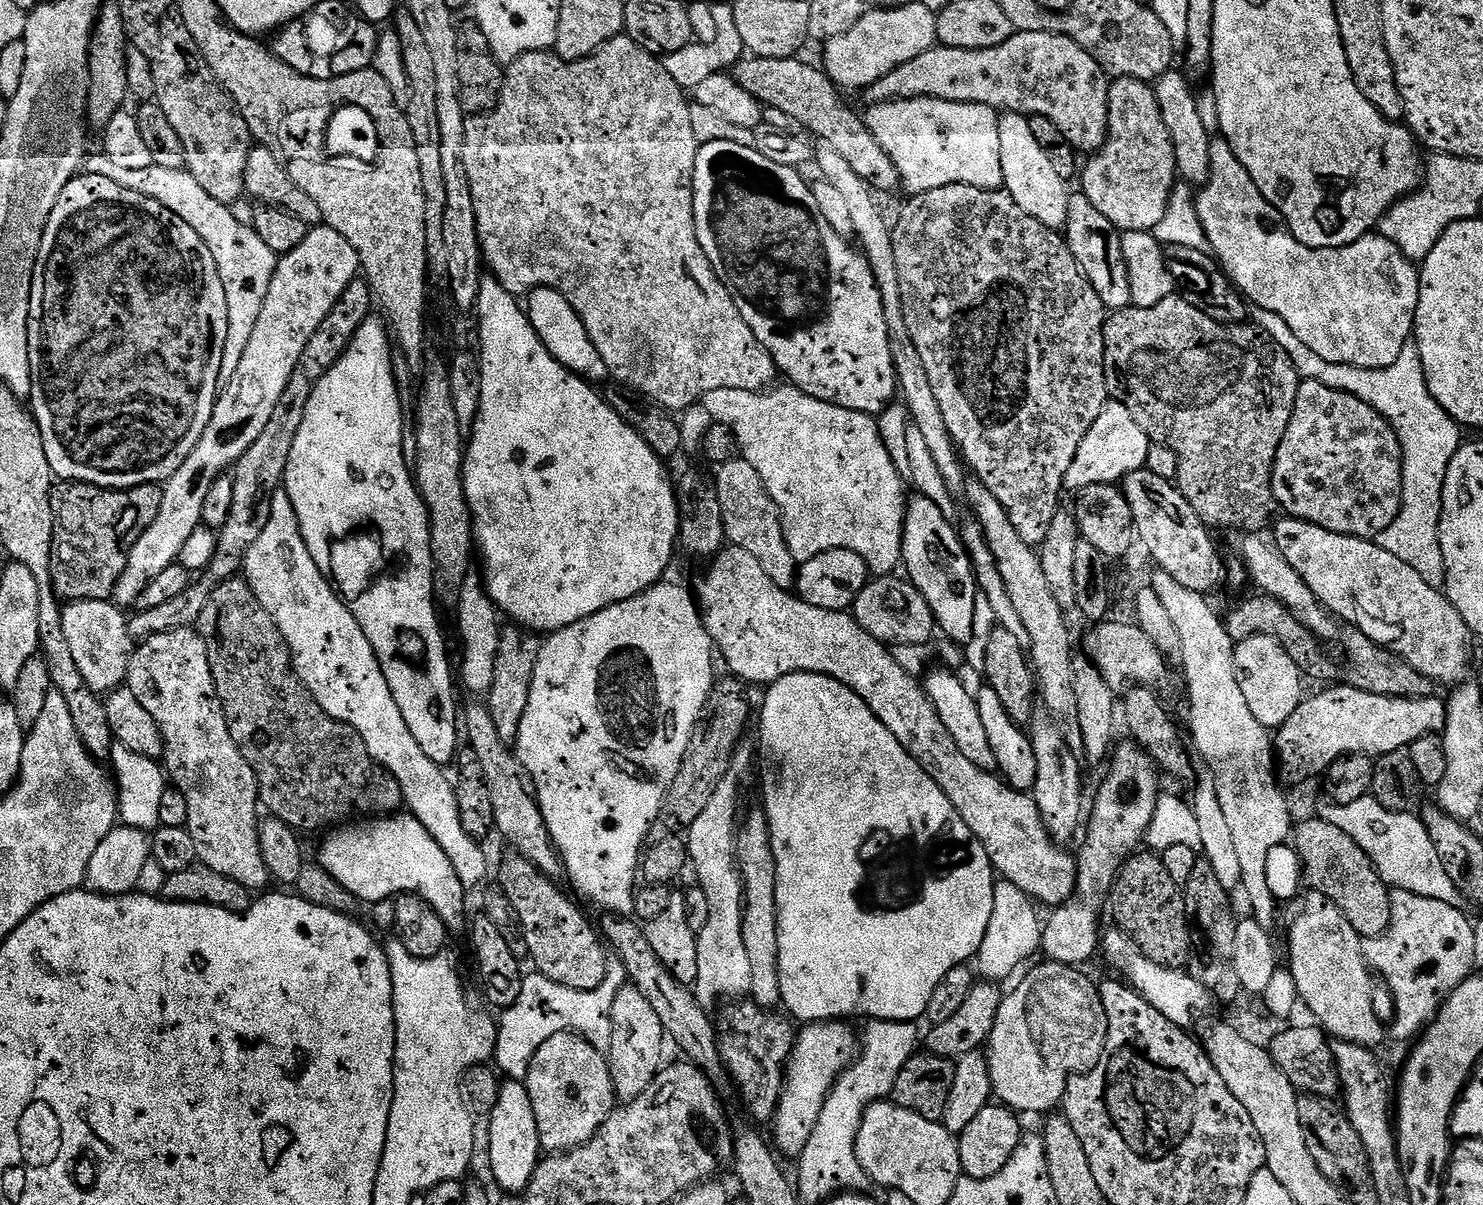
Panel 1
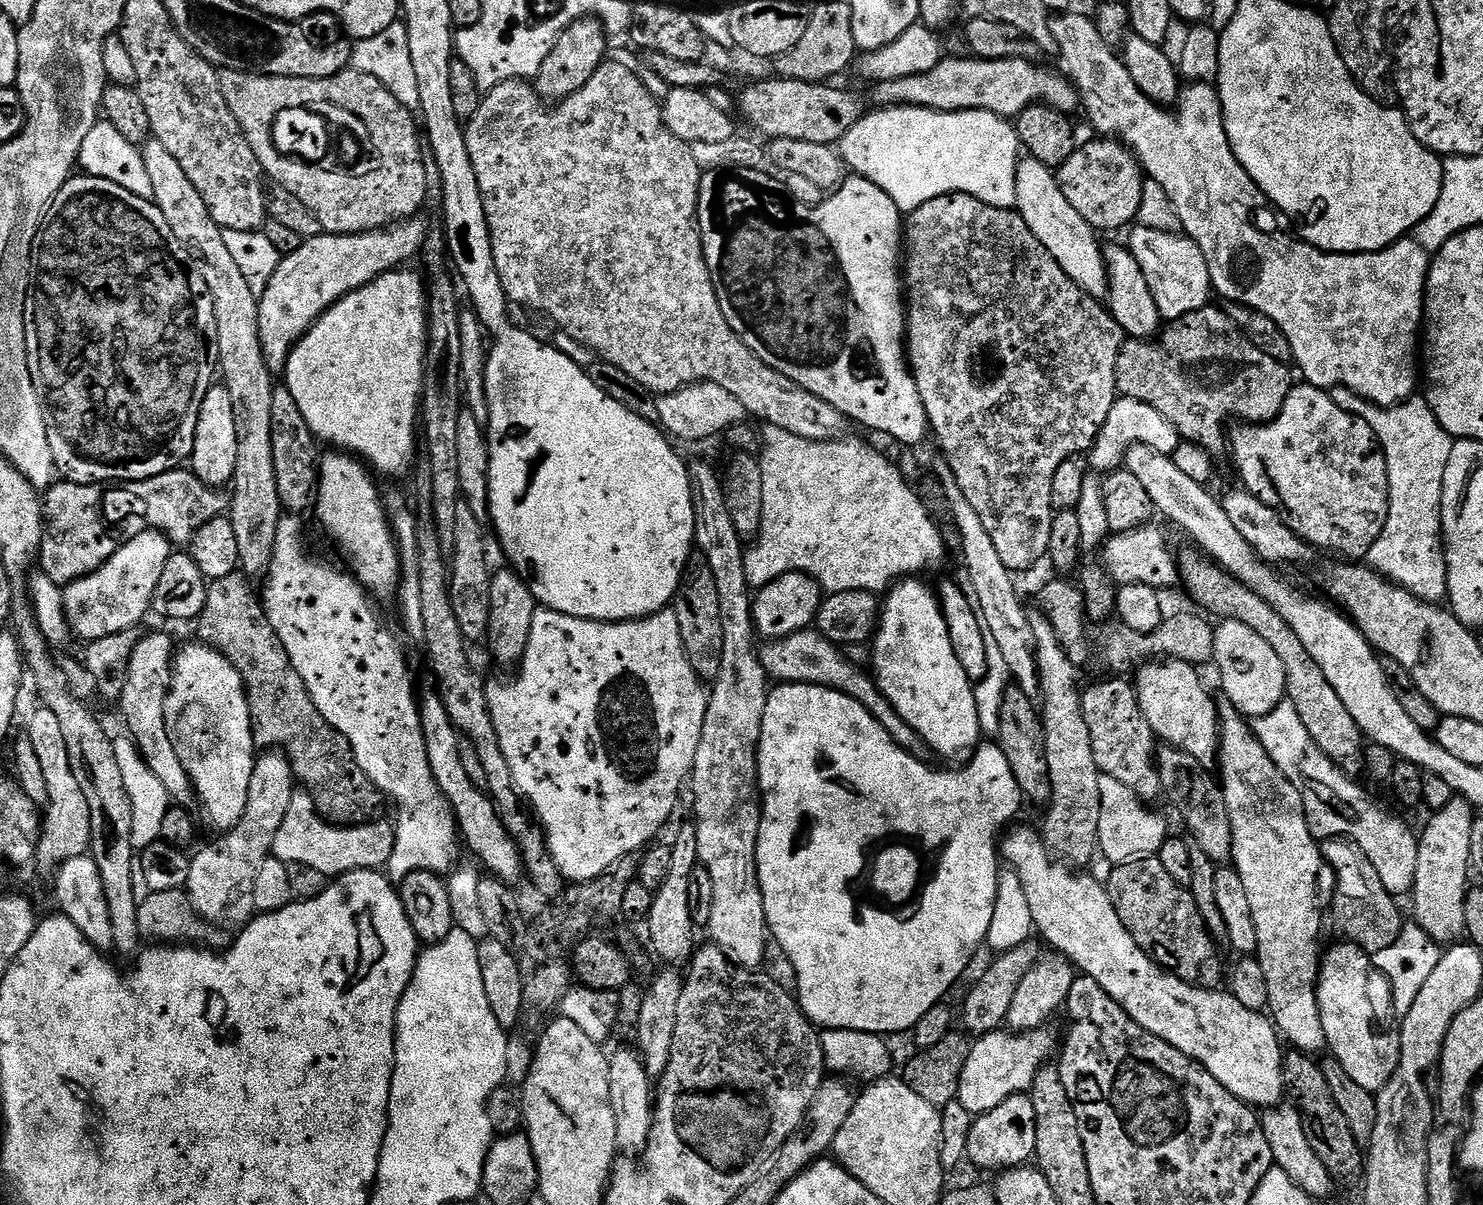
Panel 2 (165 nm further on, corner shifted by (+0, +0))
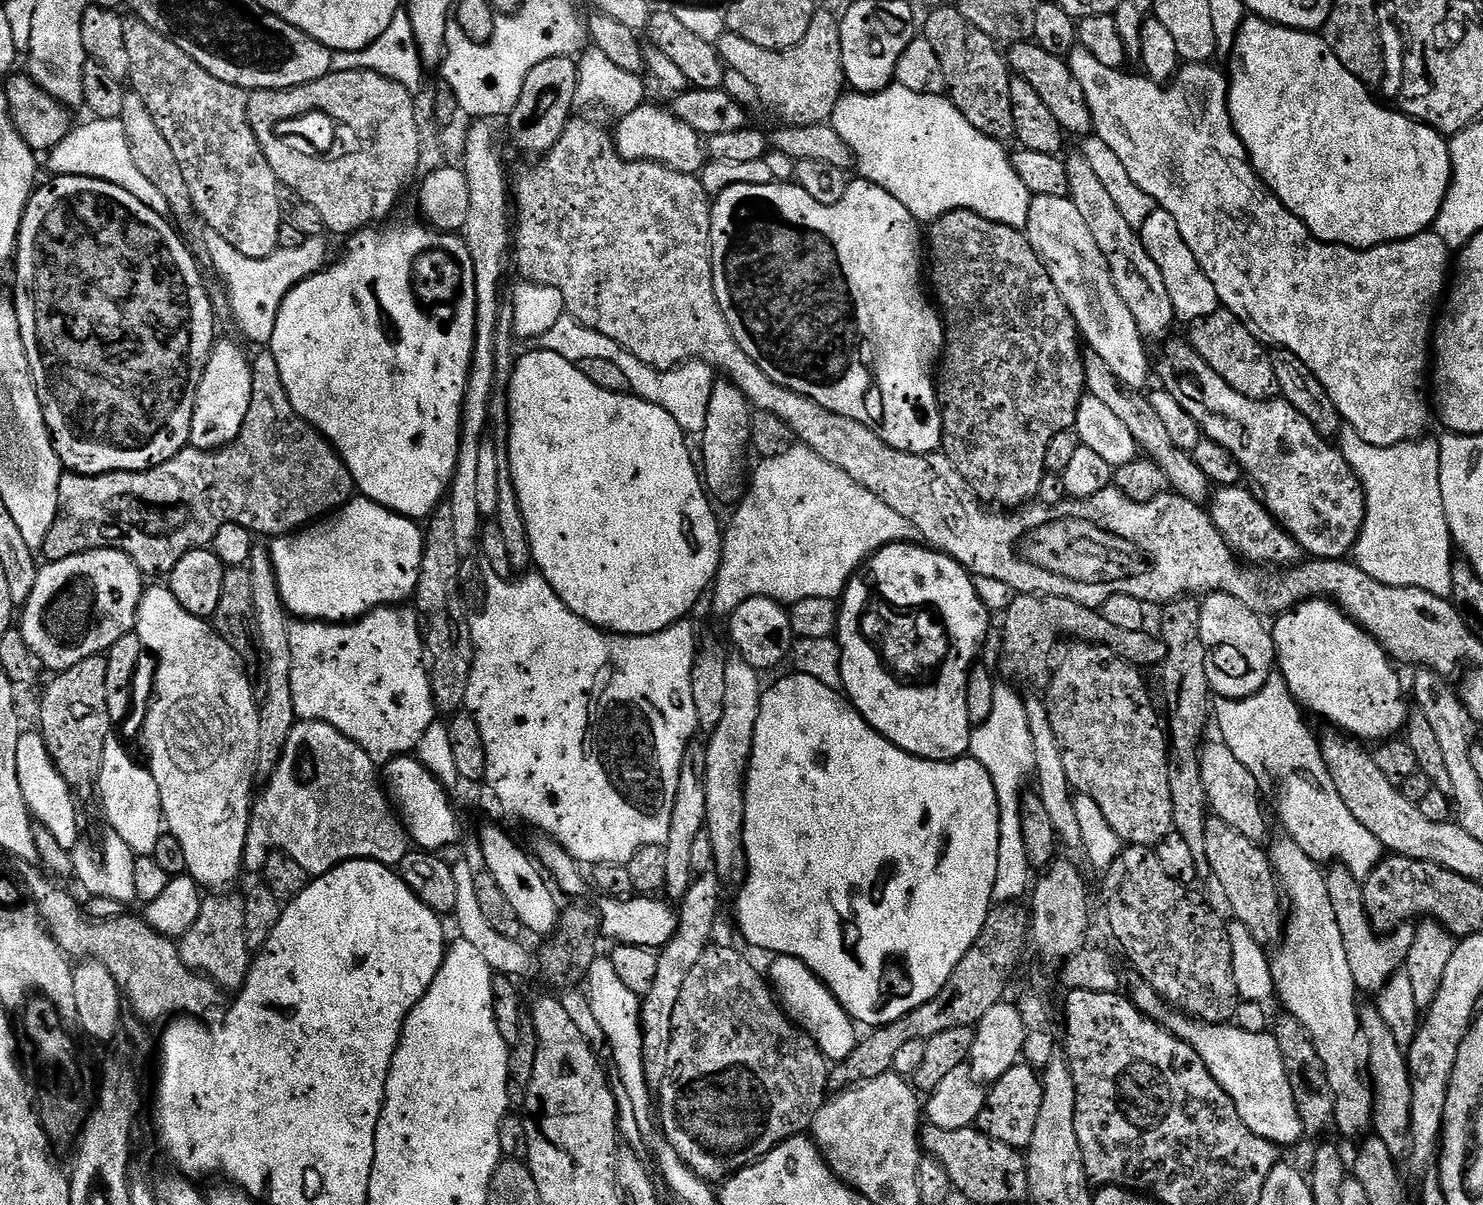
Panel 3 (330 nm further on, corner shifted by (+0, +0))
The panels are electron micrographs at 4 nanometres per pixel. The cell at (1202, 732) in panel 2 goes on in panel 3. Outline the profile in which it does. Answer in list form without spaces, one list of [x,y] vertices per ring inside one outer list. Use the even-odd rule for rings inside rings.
[[[1210,742],[1203,745],[1200,753],[1202,786],[1205,788],[1207,807],[1217,820],[1226,822],[1246,838],[1257,842],[1263,841],[1268,832],[1268,816],[1264,813],[1264,804],[1260,801],[1262,789],[1260,783],[1234,758],[1232,751],[1223,742]]]

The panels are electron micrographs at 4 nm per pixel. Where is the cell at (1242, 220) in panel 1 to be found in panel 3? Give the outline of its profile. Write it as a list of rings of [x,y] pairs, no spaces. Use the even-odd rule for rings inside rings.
[[[1077,46],[1066,59],[1074,78],[1078,78],[1078,83],[1082,85],[1082,94],[1086,94],[1086,106],[1090,106],[1092,132],[1098,138],[1102,138],[1102,142],[1106,142],[1106,146],[1110,146],[1114,154],[1118,154],[1122,166],[1126,166],[1126,174],[1130,174],[1130,178],[1134,181],[1134,186],[1138,186],[1138,190],[1146,190],[1146,194],[1150,194],[1150,198],[1154,198],[1156,205],[1163,211],[1174,214],[1174,222],[1178,222],[1178,231],[1182,234],[1182,238],[1186,238],[1186,246],[1194,250],[1194,258],[1198,258],[1206,278],[1214,282],[1214,290],[1218,290],[1221,305],[1227,311],[1234,313],[1265,345],[1285,348],[1298,354],[1298,358],[1302,358],[1302,362],[1306,362],[1306,366],[1314,370],[1314,378],[1322,382],[1330,402],[1334,402],[1338,410],[1341,421],[1349,424],[1355,435],[1374,446],[1383,448],[1402,444],[1406,440],[1421,439],[1428,428],[1430,345],[1434,340],[1434,321],[1437,319],[1438,309],[1446,292],[1446,281],[1450,276],[1450,260],[1448,264],[1450,249],[1442,242],[1442,238],[1438,238],[1436,231],[1419,232],[1409,240],[1396,240],[1392,244],[1380,244],[1377,248],[1367,250],[1322,242],[1314,234],[1310,234],[1310,230],[1293,212],[1286,210],[1283,202],[1264,185],[1264,181],[1253,168],[1248,152],[1244,149],[1244,144],[1232,125],[1228,109],[1228,76],[1225,73],[1222,74],[1218,69],[1211,68],[1213,65],[1208,62],[1185,63],[1177,71],[1171,83],[1165,86],[1155,84],[1143,74],[1137,75],[1138,77],[1127,76],[1124,70],[1104,66],[1094,58],[1090,50],[1081,46]]]

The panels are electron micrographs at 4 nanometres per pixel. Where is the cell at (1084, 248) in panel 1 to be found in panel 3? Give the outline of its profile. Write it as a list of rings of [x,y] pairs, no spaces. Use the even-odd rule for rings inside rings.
[[[1180,338],[1180,340],[1169,339],[1163,345],[1164,353],[1160,356],[1160,361],[1155,361],[1154,372],[1160,375],[1163,391],[1170,394],[1170,398],[1175,398],[1176,401],[1182,405],[1182,410],[1186,410],[1186,414],[1190,414],[1190,418],[1194,418],[1194,422],[1198,422],[1201,433],[1207,439],[1218,442],[1218,446],[1223,446],[1225,450],[1230,450],[1230,454],[1234,454],[1234,458],[1238,462],[1243,479],[1251,485],[1250,491],[1255,494],[1258,499],[1266,506],[1266,510],[1270,515],[1285,528],[1291,536],[1296,539],[1301,553],[1307,554],[1309,557],[1318,560],[1342,560],[1345,559],[1355,549],[1360,531],[1364,525],[1366,518],[1366,510],[1368,503],[1364,500],[1364,487],[1360,485],[1360,479],[1352,472],[1352,467],[1346,462],[1346,458],[1340,452],[1339,447],[1331,439],[1320,435],[1318,430],[1314,430],[1314,426],[1306,418],[1302,418],[1302,414],[1298,414],[1298,410],[1294,410],[1294,406],[1290,406],[1284,399],[1277,398],[1275,400],[1255,400],[1254,398],[1246,398],[1246,394],[1238,394],[1238,390],[1234,390],[1234,386],[1230,386],[1226,382],[1226,378],[1222,378],[1222,374],[1218,374],[1218,370],[1214,370],[1196,351],[1192,349],[1192,345],[1188,343],[1187,339]]]

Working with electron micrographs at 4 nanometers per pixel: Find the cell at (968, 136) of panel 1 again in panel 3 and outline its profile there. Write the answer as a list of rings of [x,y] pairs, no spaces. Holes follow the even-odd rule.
[[[895,82],[881,92],[852,90],[841,95],[830,123],[842,134],[842,142],[850,146],[855,167],[860,167],[859,175],[894,194],[915,220],[931,222],[948,212],[966,208],[982,218],[990,218],[990,222],[1027,229],[1033,195],[1026,190],[1026,182],[1018,178],[1009,149],[1004,149],[1007,147],[1001,141],[975,129],[947,95],[906,90],[906,86]]]

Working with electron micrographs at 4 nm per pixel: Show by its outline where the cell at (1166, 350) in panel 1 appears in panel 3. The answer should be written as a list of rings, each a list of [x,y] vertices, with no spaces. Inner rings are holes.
[[[1221,310],[1206,318],[1191,321],[1192,328],[1186,333],[1186,339],[1192,349],[1201,356],[1238,394],[1255,400],[1275,400],[1280,396],[1278,378],[1274,375],[1274,366],[1269,349],[1242,323],[1234,313]]]

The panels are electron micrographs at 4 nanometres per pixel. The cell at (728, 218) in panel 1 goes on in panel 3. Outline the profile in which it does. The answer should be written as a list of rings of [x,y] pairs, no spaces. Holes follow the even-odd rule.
[[[856,178],[856,181],[853,179],[848,185],[845,197],[842,198],[840,202],[835,202],[833,205],[822,205],[821,202],[815,201],[814,198],[812,198],[810,194],[796,182],[773,182],[771,184],[763,184],[762,186],[730,186],[715,196],[711,201],[711,206],[712,221],[710,222],[710,238],[712,239],[714,294],[718,294],[718,306],[722,306],[722,314],[726,318],[726,322],[730,326],[730,330],[738,342],[738,346],[742,346],[742,350],[746,355],[760,367],[762,374],[766,374],[766,378],[774,378],[774,382],[778,382],[778,386],[786,386],[790,390],[794,390],[798,394],[802,394],[806,398],[818,402],[818,406],[826,406],[826,410],[830,410],[834,414],[842,414],[842,418],[854,418],[854,422],[862,422],[862,426],[866,426],[874,434],[878,434],[878,438],[882,438],[882,442],[894,446],[894,450],[902,450],[903,452],[909,452],[910,454],[922,454],[923,456],[928,455],[930,452],[937,451],[937,449],[941,447],[944,435],[942,434],[940,398],[937,385],[934,383],[934,369],[937,367],[938,361],[941,359],[942,353],[946,347],[946,329],[937,305],[933,303],[930,296],[930,301],[928,301],[928,296],[924,293],[924,284],[920,281],[920,256],[922,260],[921,221],[915,220],[910,214],[910,210],[906,210],[906,206],[902,206],[902,202],[898,202],[898,198],[894,198],[894,194],[890,194],[882,186],[871,184],[870,181],[863,178]]]

